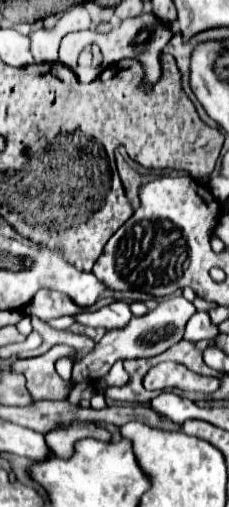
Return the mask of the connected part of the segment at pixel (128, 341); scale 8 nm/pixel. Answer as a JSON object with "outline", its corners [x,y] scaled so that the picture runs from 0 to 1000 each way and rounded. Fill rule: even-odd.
{"outline":[[[795,584],[769,588],[734,588],[707,592],[672,611],[655,611],[646,619],[611,623],[611,627],[576,627],[541,647],[507,647],[507,651],[472,651],[437,675],[419,675],[410,690],[384,694],[367,706],[323,714],[323,730],[314,730],[314,753],[410,753],[437,742],[454,742],[489,718],[507,710],[550,710],[550,706],[655,706],[655,702],[690,702],[716,690],[734,690],[742,682],[760,682],[769,675],[795,671],[803,663],[803,643],[830,631],[830,623],[856,615],[847,600],[821,596]]]}

